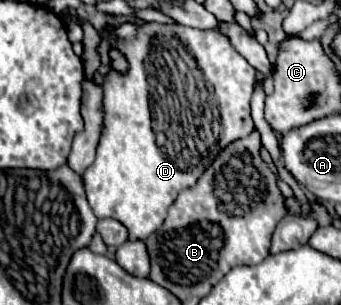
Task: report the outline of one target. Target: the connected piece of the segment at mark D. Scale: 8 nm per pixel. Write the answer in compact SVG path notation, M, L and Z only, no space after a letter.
M126 23L126 25L116 29L116 35L118 35L116 47L120 47L120 51L124 51L124 55L130 63L130 71L128 71L128 75L116 75L116 71L110 71L108 79L104 81L104 113L106 113L104 135L100 139L96 161L84 171L84 185L86 185L86 193L88 193L88 203L94 211L94 215L98 219L108 217L108 219L120 221L128 229L128 239L136 241L136 239L148 239L164 223L166 211L174 203L178 191L192 187L198 181L198 177L204 173L208 163L212 163L212 159L216 159L220 149L224 149L228 143L232 143L232 139L240 139L240 137L248 135L248 131L252 131L254 123L252 123L252 117L250 117L250 97L252 97L252 91L254 91L256 69L218 31L200 31L200 29L192 29L192 27L184 27L184 25Z

